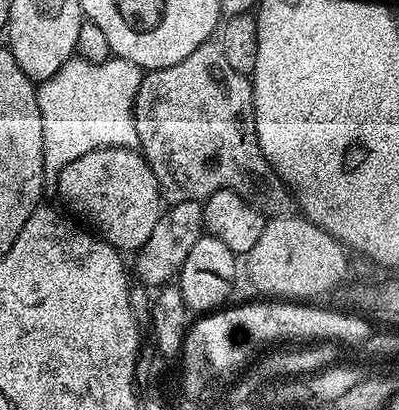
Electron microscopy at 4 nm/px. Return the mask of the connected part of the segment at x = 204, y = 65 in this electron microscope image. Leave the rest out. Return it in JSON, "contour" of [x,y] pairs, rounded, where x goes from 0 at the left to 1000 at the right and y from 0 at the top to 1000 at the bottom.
{"contour":[[[531,98],[511,102],[496,117],[486,117],[486,127],[476,127],[476,137],[466,137],[466,146],[456,146],[426,166],[373,171],[353,188],[346,234],[341,237],[341,310],[346,312],[346,341],[351,344],[346,366],[376,400],[376,410],[396,439],[404,485],[421,502],[456,498],[459,493],[499,493],[506,498],[526,478],[536,478],[541,468],[581,463],[619,502],[632,505],[644,522],[664,534],[734,529],[737,485],[712,456],[712,446],[677,410],[667,380],[657,380],[657,361],[647,351],[642,285],[637,283],[637,254],[632,251],[632,202],[614,183],[586,176],[586,166],[576,166],[576,146],[566,146],[559,110],[541,105],[539,112],[536,105],[539,100]]]}

